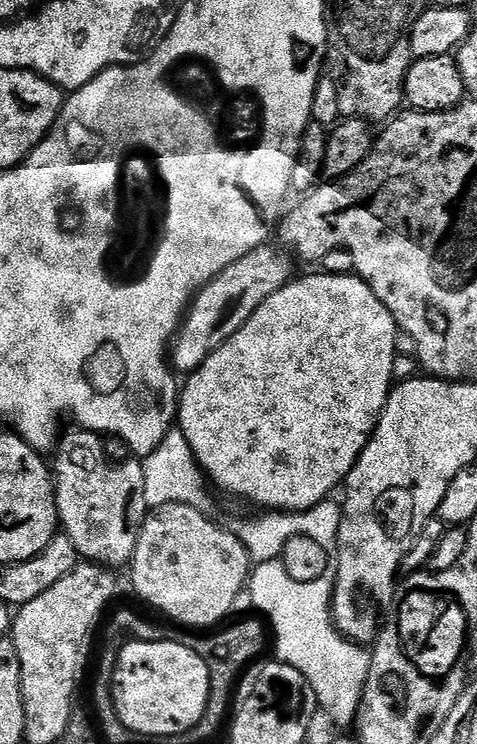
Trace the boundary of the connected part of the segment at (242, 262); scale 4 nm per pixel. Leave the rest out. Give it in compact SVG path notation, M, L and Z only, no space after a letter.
M266 242L261 248L250 250L250 254L226 266L222 274L214 277L196 295L170 348L170 363L177 373L191 374L200 368L202 362L214 354L214 350L218 350L231 336L238 334L242 326L246 326L254 310L258 310L258 306L262 306L270 294L282 290L293 279L293 257L283 247L275 247L271 248L271 243Z

